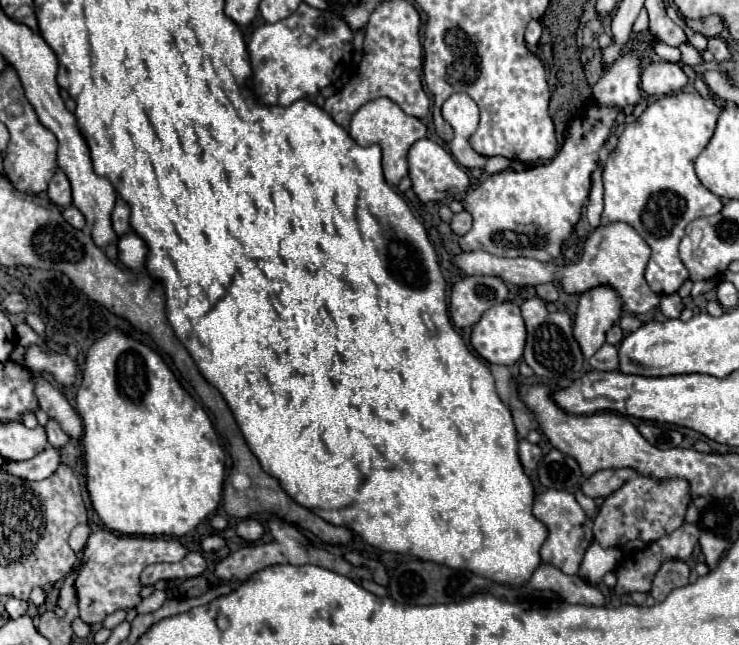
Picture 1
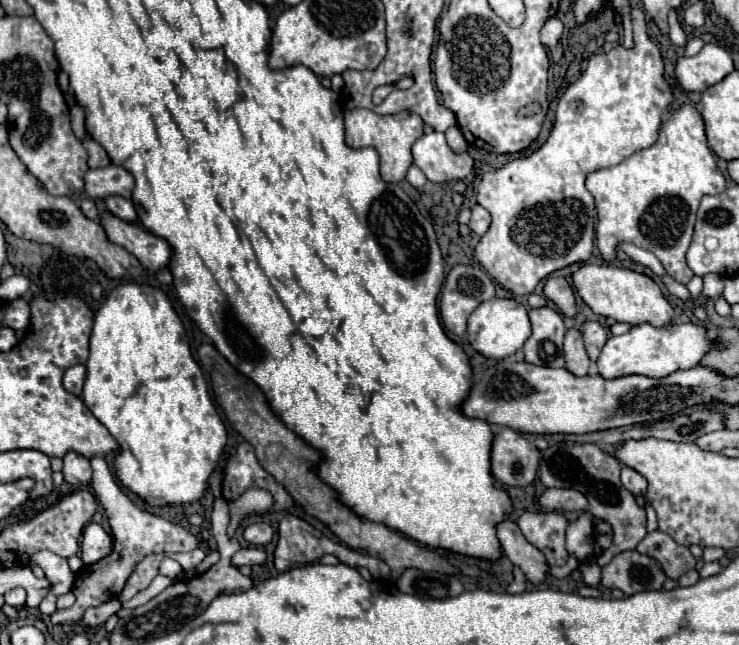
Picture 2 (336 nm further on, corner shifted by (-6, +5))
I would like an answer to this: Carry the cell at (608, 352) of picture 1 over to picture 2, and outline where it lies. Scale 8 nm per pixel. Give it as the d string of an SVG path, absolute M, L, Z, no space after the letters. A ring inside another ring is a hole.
M584 322L582 334L584 334L584 344L588 350L588 356L592 362L596 362L600 356L600 350L604 348L604 342L608 340L608 332L598 322Z

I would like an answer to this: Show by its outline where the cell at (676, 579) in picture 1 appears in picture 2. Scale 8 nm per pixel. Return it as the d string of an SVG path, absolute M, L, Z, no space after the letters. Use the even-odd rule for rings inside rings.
M660 530L648 532L644 540L636 546L636 550L640 554L648 554L650 558L658 560L662 564L664 574L670 580L678 580L682 574L686 574L696 566L696 560L690 554L690 550L686 546L676 544L668 534Z

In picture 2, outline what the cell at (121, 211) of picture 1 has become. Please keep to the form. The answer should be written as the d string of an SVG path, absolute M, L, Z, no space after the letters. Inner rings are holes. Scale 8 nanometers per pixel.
M106 166L98 170L88 170L84 174L84 192L90 198L108 198L108 196L124 196L130 198L134 188L134 178L122 166Z

